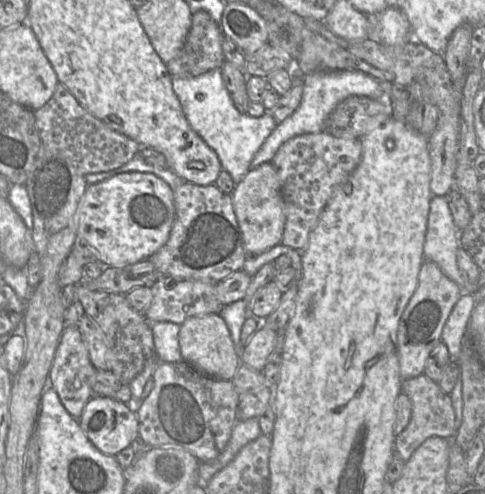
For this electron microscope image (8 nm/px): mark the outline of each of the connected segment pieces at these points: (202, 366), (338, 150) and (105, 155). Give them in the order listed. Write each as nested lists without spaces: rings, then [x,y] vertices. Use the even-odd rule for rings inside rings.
[[[217,313],[187,318],[180,326],[179,346],[182,360],[216,379],[231,380],[241,364],[230,331]]]
[[[327,132],[295,136],[281,145],[271,163],[277,171],[286,223],[281,243],[303,251],[310,233],[336,186],[348,179],[362,157],[361,138],[335,137]]]
[[[58,82],[52,97],[46,104],[33,112],[36,128],[43,145],[52,152],[58,152],[81,175],[115,170],[129,162],[141,148],[139,143],[111,129],[86,111],[60,82]]]

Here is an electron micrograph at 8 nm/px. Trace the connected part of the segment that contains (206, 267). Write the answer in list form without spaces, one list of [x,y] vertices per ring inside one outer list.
[[[185,182],[174,189],[175,219],[168,241],[148,259],[163,277],[176,281],[198,280],[217,284],[238,270],[247,258],[241,230],[234,212],[231,194],[221,192],[215,184],[201,186]]]

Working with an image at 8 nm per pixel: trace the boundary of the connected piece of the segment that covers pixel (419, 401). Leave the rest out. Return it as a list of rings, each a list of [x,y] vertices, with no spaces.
[[[421,374],[411,379],[403,379],[401,392],[405,393],[412,403],[412,413],[408,425],[395,438],[395,453],[408,461],[414,451],[429,437],[438,436],[453,439],[456,434],[455,411],[449,394],[426,375]]]

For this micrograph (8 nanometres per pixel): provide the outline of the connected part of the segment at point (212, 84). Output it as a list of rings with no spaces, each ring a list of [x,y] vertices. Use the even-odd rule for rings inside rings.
[[[220,68],[193,78],[172,78],[177,95],[190,127],[217,154],[221,167],[228,172],[235,185],[247,174],[256,153],[278,125],[270,112],[261,117],[240,113],[234,106],[224,85]]]

